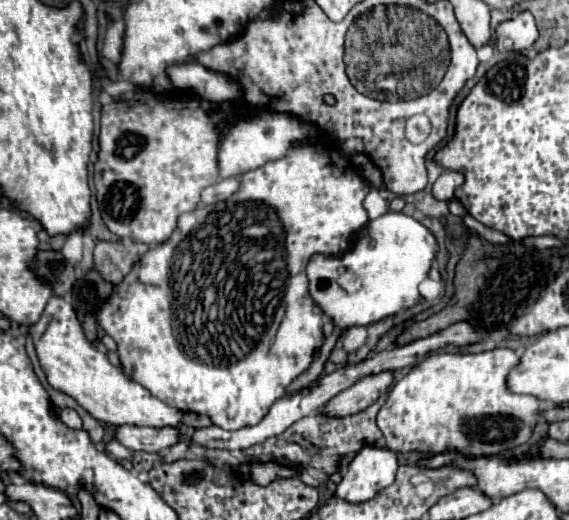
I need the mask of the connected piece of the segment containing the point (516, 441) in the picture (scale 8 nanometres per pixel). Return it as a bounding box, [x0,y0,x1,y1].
[377,348,539,456]

